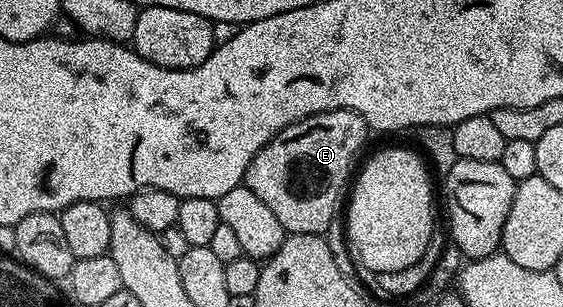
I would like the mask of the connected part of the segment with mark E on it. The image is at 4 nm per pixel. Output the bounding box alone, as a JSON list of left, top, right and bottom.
[244,111,367,235]

